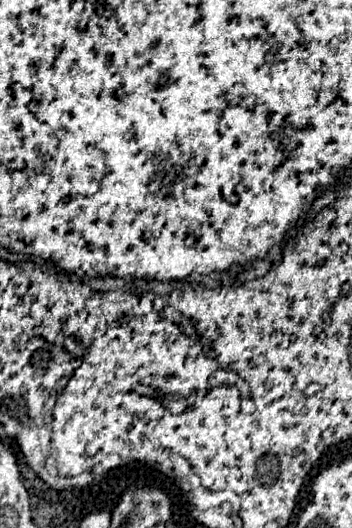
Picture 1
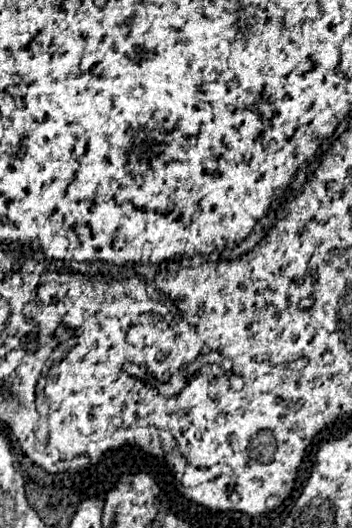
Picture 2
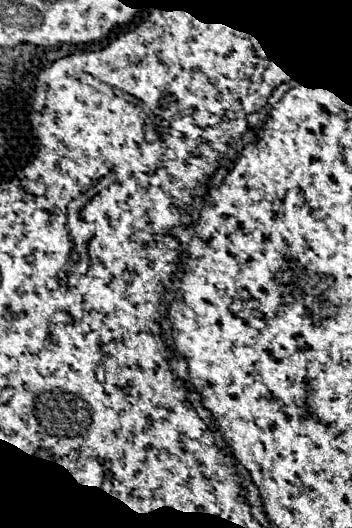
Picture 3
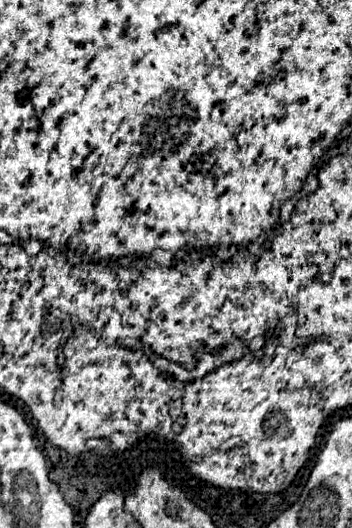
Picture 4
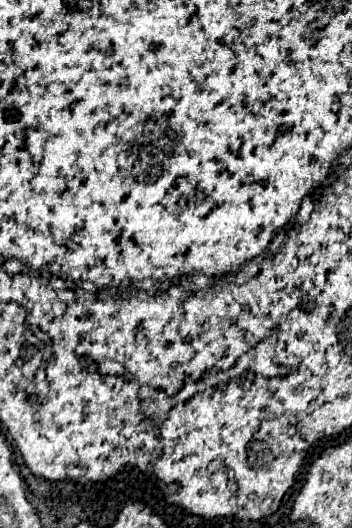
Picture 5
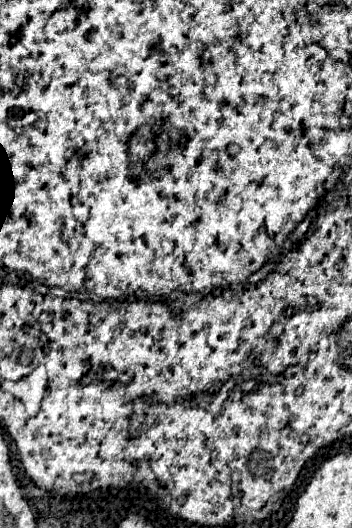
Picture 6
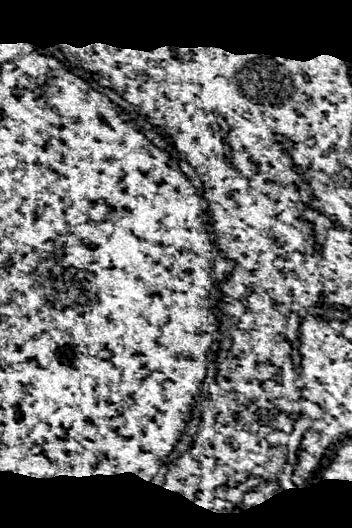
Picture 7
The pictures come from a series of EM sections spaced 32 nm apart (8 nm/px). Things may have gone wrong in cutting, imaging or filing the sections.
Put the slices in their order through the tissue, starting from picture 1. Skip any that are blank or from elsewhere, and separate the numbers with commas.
1, 2, 3, 4, 5, 6, 7

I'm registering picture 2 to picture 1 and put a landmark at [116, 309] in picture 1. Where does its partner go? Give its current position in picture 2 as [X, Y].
[105, 288]

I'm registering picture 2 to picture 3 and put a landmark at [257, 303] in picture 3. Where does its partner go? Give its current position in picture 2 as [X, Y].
[178, 183]

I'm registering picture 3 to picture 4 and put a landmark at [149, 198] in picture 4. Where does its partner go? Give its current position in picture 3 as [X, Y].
[241, 246]

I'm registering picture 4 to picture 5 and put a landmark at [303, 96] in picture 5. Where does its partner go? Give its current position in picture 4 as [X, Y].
[317, 70]

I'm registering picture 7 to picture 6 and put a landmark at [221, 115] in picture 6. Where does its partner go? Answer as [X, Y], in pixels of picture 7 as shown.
[31, 215]

